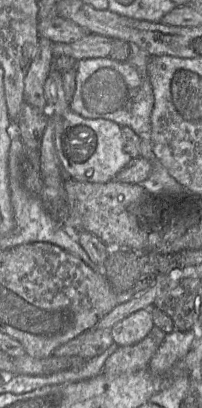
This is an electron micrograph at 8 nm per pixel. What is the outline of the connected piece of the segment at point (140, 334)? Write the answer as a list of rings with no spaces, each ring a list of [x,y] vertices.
[[[141,309],[116,323],[110,331],[113,342],[121,347],[138,343],[153,327],[150,309]]]

